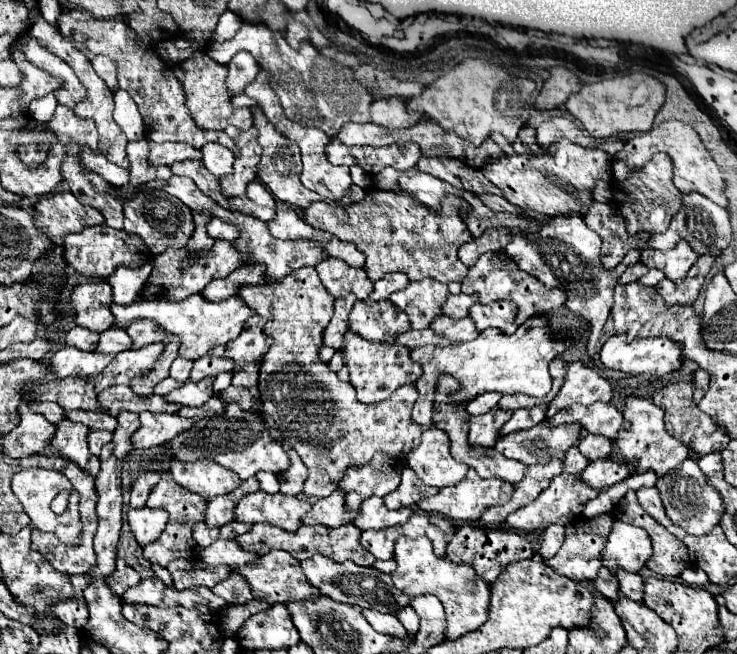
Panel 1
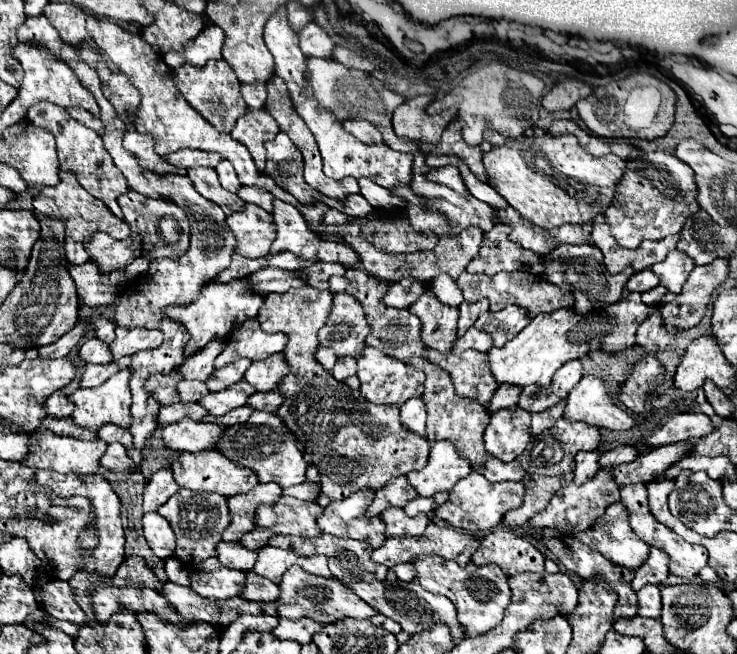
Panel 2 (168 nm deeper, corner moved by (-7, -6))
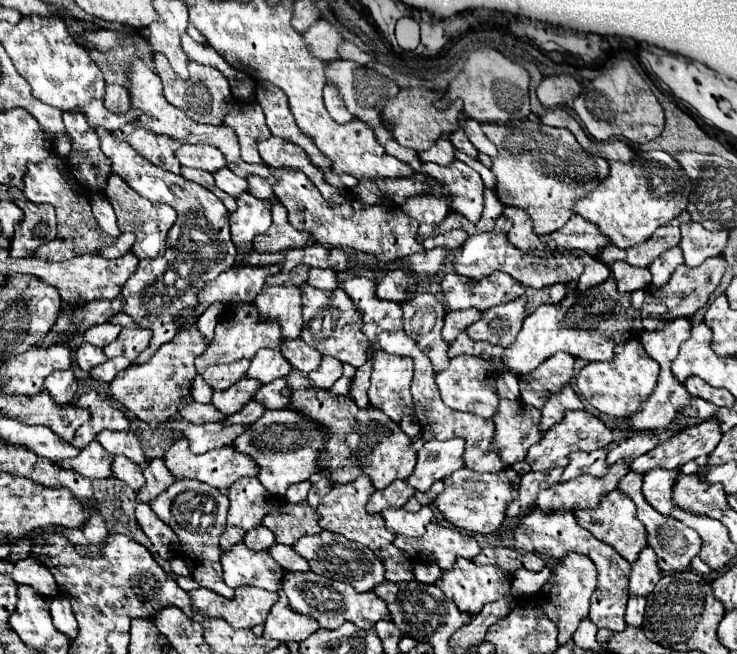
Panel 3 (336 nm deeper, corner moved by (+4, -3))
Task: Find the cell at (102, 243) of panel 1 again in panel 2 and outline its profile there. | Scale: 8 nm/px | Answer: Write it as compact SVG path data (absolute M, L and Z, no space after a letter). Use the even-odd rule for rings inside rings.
M96 233L86 243L86 249L88 249L92 261L100 267L100 271L112 273L116 269L124 269L136 257L142 255L142 241L138 237L134 237L134 239L128 237L128 239L116 241L106 233Z

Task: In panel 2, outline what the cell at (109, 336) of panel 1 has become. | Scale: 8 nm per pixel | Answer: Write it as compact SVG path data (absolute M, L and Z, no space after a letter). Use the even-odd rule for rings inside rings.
M116 327L116 339L110 343L110 351L114 355L114 361L124 357L124 355L134 355L138 351L154 349L162 343L162 333L160 331L150 331L150 329L124 329Z

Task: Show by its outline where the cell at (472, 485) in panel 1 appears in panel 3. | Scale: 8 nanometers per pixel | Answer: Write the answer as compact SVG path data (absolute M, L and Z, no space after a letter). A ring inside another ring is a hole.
M461 468L449 474L443 482L445 482L445 490L433 502L435 508L455 528L469 532L481 532L481 534L495 532L505 518L505 510L509 502L513 502L517 496L517 486L511 480L507 480L503 474L477 474L469 468Z

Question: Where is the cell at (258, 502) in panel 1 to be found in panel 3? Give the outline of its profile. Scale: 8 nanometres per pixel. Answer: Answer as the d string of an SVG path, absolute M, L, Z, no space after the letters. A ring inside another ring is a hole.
M307 502L287 504L287 512L277 504L265 518L263 526L267 526L279 544L293 544L297 538L305 534L321 532L317 524L317 512Z

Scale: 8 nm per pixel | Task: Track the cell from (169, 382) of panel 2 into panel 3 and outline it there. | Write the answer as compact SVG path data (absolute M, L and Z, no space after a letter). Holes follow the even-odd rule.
M193 326L193 328L181 328L177 332L177 336L169 342L169 344L163 344L151 358L149 362L145 364L139 364L137 368L127 368L127 370L121 370L115 380L111 382L111 394L115 400L119 400L125 408L129 408L137 418L141 418L143 422L151 424L153 428L157 428L159 422L163 420L169 420L173 416L177 416L177 404L181 404L181 400L191 400L191 382L195 378L195 358L201 356L207 348L207 340L201 336L201 332Z

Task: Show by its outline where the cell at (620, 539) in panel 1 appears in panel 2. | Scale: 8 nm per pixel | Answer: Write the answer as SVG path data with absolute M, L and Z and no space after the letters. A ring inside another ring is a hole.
M656 547L650 549L648 559L636 569L636 577L632 581L632 589L640 591L640 587L652 583L662 585L668 577L668 555Z

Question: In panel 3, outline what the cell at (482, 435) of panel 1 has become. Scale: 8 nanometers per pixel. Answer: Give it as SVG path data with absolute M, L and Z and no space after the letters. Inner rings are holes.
M499 400L499 408L493 414L495 434L491 446L507 466L523 460L525 450L531 444L537 444L543 434L537 430L539 418L541 412L521 404L521 400Z

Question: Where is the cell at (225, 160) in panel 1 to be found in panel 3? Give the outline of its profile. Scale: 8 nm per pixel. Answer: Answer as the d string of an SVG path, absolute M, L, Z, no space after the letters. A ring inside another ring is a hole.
M219 168L217 172L213 172L213 178L215 178L217 188L221 188L227 194L231 194L233 198L237 198L241 192L247 190L245 180L239 178L239 176L235 176L229 168Z

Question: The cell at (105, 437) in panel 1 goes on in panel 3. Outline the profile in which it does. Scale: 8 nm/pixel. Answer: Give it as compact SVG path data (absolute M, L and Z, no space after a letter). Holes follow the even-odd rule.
M113 456L113 462L111 462L111 470L113 470L113 476L117 476L119 480L123 480L125 484L129 484L135 492L141 488L141 484L145 482L143 480L143 474L141 474L141 466L131 462L129 458L125 456Z

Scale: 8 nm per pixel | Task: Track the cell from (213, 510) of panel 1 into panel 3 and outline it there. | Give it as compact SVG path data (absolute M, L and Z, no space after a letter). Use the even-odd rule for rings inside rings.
M241 478L229 488L229 516L225 532L219 538L221 548L231 548L233 544L241 542L241 536L249 528L255 528L261 524L265 512L269 512L269 506L273 506L273 500L269 502L269 492L257 478Z

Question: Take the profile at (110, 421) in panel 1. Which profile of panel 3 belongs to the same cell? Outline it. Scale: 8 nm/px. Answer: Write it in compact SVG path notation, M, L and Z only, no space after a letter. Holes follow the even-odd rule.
M101 430L97 434L97 442L111 454L127 456L129 460L143 466L147 460L143 456L143 450L139 446L139 440L131 432L113 432L113 430Z

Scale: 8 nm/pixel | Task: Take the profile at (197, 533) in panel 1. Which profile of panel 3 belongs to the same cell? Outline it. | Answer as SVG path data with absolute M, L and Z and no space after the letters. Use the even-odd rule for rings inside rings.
M241 542L221 554L223 580L231 588L257 586L271 592L279 590L283 568L271 560L267 552L253 552Z

